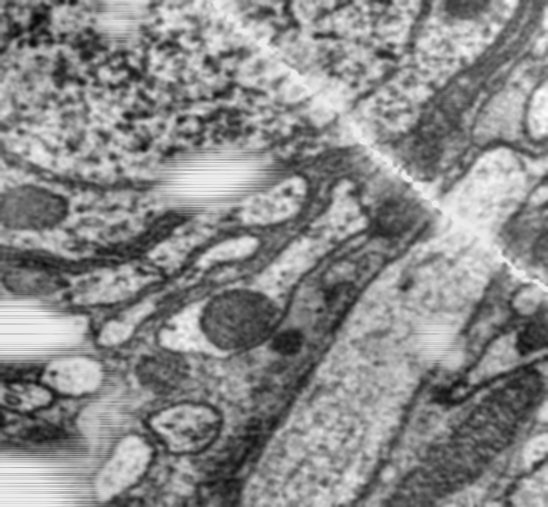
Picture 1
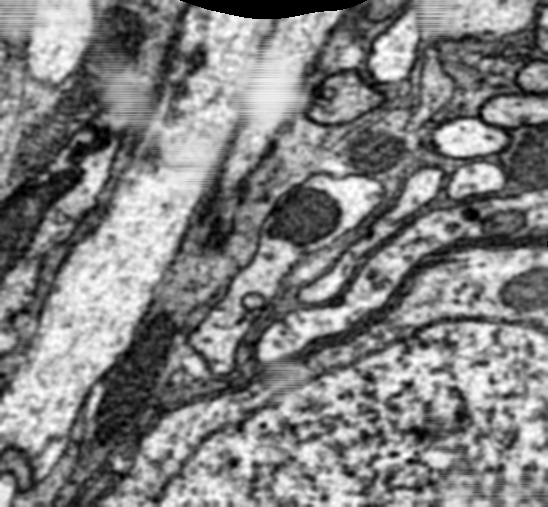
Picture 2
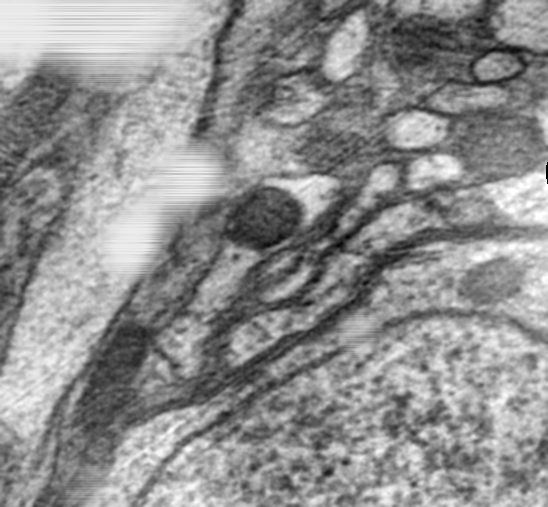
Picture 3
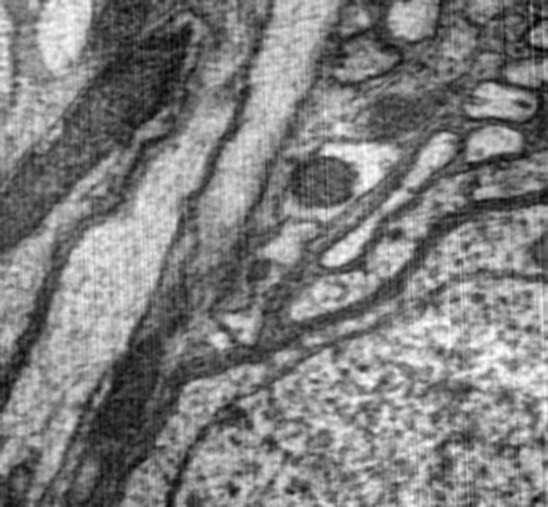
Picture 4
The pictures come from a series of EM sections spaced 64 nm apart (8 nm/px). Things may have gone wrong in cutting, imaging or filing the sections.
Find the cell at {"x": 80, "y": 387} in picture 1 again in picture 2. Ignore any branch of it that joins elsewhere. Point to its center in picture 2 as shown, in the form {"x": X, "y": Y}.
{"x": 463, "y": 138}

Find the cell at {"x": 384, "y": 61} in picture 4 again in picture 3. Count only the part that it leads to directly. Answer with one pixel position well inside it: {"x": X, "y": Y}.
{"x": 309, "y": 99}

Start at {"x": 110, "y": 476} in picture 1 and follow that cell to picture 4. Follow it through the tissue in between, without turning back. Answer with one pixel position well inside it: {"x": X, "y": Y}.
{"x": 414, "y": 16}

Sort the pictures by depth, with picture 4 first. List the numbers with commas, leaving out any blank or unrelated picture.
4, 2, 3, 1

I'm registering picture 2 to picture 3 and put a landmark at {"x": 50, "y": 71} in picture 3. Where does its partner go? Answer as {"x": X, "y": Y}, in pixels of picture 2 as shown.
{"x": 93, "y": 60}

